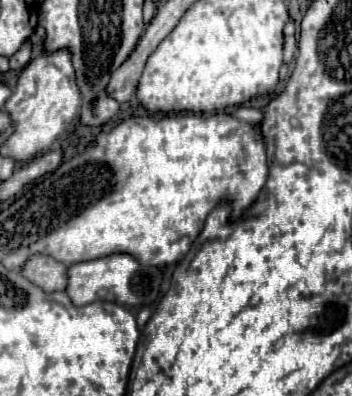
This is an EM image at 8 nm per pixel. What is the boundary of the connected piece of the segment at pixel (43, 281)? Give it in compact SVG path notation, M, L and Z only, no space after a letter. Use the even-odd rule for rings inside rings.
M35 254L27 260L21 274L33 282L35 286L43 288L45 292L67 290L67 266L53 260L45 254Z

